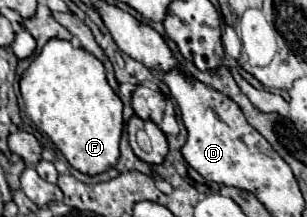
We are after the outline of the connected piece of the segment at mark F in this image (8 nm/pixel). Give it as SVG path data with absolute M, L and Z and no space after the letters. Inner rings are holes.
M49 39L21 75L19 87L27 117L37 125L39 131L49 135L55 147L75 169L79 169L81 173L101 173L103 169L107 169L107 165L115 165L115 157L119 157L119 137L123 133L123 103L109 87L105 79L105 67L95 55L85 49L71 47L69 41Z

